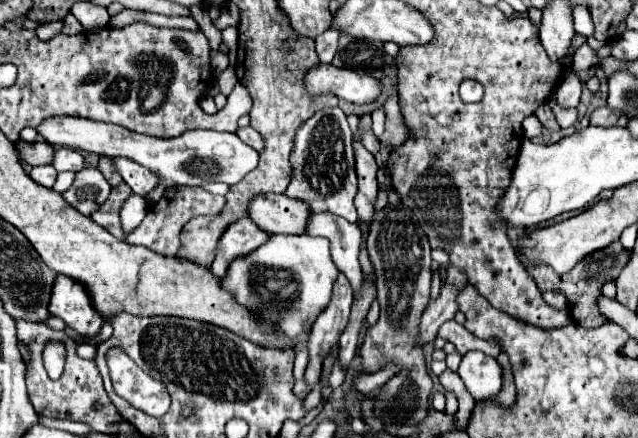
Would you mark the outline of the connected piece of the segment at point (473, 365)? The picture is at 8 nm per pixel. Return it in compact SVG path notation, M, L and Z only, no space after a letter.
M467 352L457 372L477 402L487 400L501 390L503 366L483 352Z

